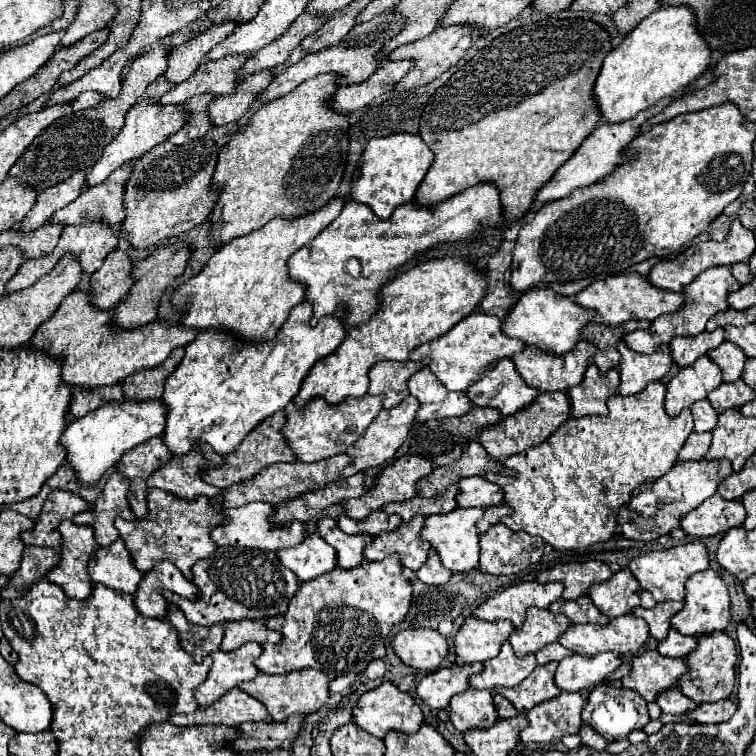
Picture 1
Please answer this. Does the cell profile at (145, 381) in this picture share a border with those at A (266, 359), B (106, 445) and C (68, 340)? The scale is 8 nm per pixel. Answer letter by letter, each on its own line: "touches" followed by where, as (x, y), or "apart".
A: touches (173, 372)
B: touches (142, 399)
C: touches (155, 366)

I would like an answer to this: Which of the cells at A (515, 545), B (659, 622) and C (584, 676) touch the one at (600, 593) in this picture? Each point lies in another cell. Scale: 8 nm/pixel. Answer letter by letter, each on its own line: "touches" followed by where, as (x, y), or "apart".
A: apart
B: touches (643, 607)
C: apart

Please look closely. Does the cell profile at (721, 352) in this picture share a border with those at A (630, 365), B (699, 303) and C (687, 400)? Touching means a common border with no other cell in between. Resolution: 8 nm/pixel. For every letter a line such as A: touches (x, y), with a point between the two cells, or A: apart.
A: apart
B: apart
C: touches (717, 365)

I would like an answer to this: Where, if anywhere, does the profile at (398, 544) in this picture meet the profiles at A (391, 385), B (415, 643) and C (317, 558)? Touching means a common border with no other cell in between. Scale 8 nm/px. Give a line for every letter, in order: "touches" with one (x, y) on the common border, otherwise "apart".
A: apart
B: apart
C: apart

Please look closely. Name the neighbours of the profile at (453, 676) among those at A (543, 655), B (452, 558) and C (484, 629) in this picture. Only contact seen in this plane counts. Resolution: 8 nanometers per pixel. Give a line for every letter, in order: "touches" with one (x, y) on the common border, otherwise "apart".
A: apart
B: apart
C: touches (469, 663)

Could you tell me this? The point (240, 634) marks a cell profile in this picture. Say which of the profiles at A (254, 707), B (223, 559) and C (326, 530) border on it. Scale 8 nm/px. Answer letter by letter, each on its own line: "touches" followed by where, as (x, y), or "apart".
A: apart
B: touches (242, 619)
C: apart

